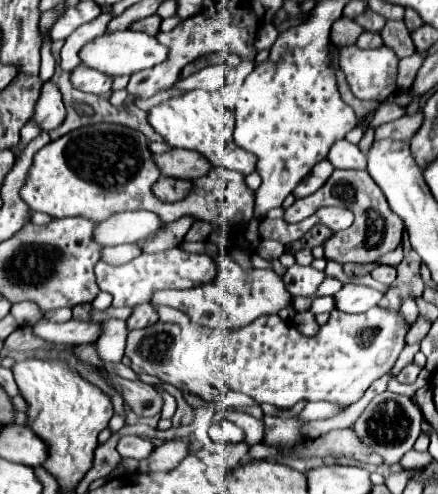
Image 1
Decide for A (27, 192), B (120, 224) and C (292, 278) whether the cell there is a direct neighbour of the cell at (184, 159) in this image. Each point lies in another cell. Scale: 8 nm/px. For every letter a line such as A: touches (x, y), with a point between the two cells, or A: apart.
A: touches (153, 164)
B: apart
C: apart

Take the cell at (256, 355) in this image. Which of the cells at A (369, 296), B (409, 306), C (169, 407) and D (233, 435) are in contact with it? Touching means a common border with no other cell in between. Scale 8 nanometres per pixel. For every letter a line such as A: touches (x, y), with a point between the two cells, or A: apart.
A: touches (354, 313)
B: touches (403, 319)
C: apart
D: apart

